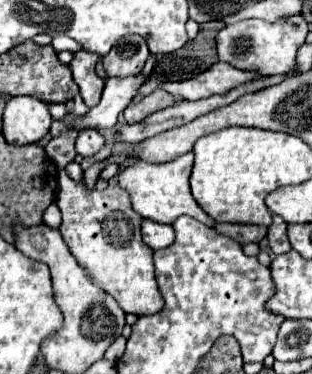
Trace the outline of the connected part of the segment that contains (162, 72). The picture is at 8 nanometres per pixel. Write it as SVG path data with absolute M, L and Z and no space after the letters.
M222 21L204 23L194 41L188 41L182 49L178 49L172 55L160 55L156 59L152 77L160 81L180 81L196 77L198 73L206 71L212 63L218 61L214 39L222 27L224 27Z

